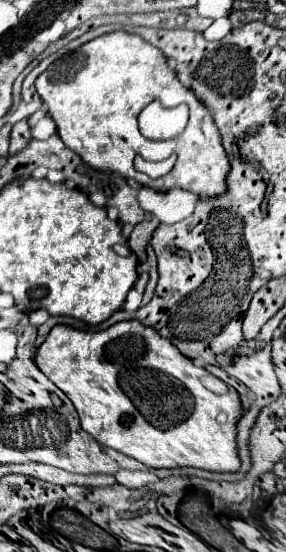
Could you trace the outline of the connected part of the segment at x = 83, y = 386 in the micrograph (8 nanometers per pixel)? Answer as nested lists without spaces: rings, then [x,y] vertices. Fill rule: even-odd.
[[[126,320],[126,322],[118,322],[114,326],[110,326],[108,330],[102,332],[82,332],[82,330],[74,330],[70,326],[54,326],[50,330],[50,334],[46,336],[46,340],[42,342],[42,346],[36,352],[36,366],[70,398],[70,402],[74,404],[80,422],[82,422],[82,430],[88,432],[96,442],[100,442],[106,448],[118,450],[122,454],[128,454],[136,460],[140,460],[142,464],[146,464],[148,468],[180,468],[180,466],[192,466],[192,468],[202,468],[202,470],[210,470],[210,472],[238,472],[240,470],[240,458],[238,458],[238,444],[236,444],[236,436],[238,436],[238,422],[244,414],[242,408],[242,400],[240,394],[230,386],[226,394],[214,394],[210,392],[204,384],[202,378],[208,376],[208,372],[204,368],[194,366],[192,360],[188,360],[186,356],[180,354],[180,350],[166,338],[162,338],[154,328],[144,326],[138,320]],[[224,412],[226,414],[226,422],[218,422],[218,414]]]

